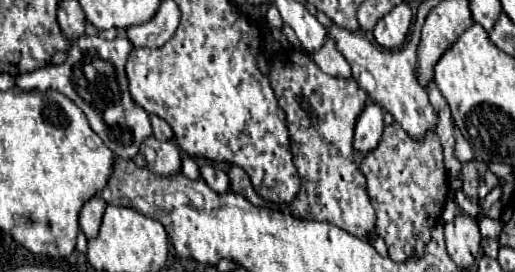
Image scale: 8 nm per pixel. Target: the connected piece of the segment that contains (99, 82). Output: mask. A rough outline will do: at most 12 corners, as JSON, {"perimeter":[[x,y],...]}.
{"perimeter":[[82,37],[62,65],[18,75],[60,91],[114,155],[152,135],[124,73],[132,43]]}

